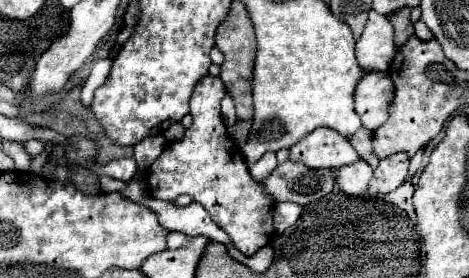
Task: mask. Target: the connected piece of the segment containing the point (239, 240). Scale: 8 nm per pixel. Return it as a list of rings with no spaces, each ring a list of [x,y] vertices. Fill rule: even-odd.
[[[205,75],[191,95],[193,125],[185,131],[181,141],[173,141],[149,167],[149,193],[163,201],[175,201],[181,195],[193,197],[211,215],[213,223],[221,227],[243,255],[253,255],[265,247],[275,229],[271,215],[273,197],[249,175],[247,163],[235,143],[227,137],[227,127],[221,117],[221,99],[225,97],[225,83],[221,77]]]

